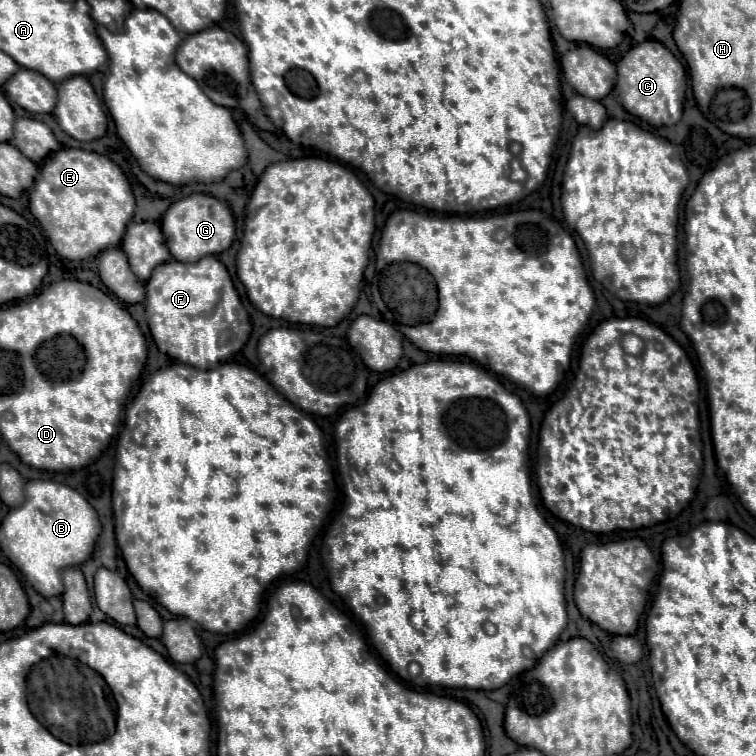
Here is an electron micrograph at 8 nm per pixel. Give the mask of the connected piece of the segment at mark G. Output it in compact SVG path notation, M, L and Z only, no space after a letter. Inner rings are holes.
M192 193L168 207L162 221L162 233L166 235L168 249L176 261L198 261L204 255L218 255L232 245L234 217L226 203L208 193Z

